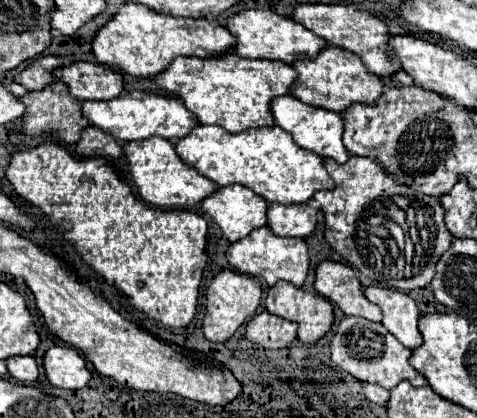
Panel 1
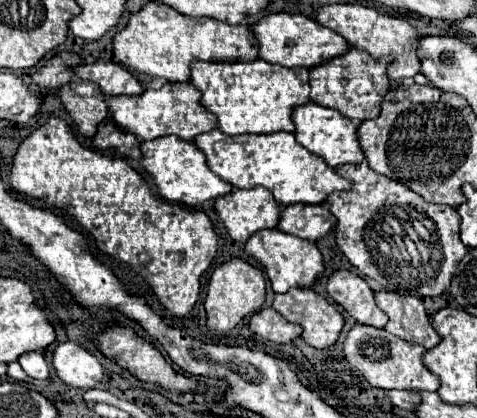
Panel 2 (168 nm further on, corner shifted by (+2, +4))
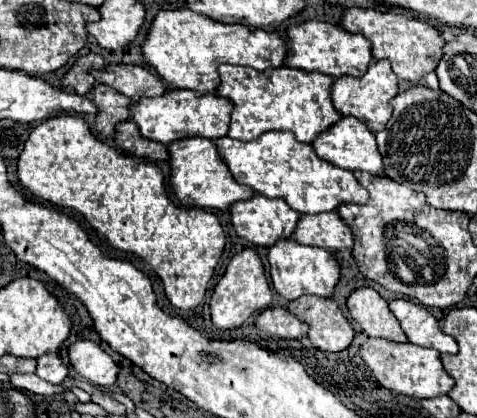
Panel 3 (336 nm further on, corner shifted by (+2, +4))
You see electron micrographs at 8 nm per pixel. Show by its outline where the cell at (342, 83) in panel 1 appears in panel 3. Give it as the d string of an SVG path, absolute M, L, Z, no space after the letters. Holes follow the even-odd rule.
M374 60L368 68L368 72L362 78L352 78L352 76L342 76L336 78L332 84L332 102L334 106L346 114L354 116L358 120L364 120L372 132L380 132L386 122L392 116L392 98L398 94L398 78L390 68L388 60Z

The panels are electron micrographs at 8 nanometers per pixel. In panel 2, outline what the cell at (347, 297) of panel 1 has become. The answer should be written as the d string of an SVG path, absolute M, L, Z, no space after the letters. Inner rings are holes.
M336 270L328 276L326 290L356 322L384 328L386 314L376 306L374 292L358 274Z

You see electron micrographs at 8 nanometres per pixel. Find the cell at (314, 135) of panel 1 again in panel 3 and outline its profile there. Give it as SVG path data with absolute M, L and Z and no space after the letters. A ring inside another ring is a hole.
M344 116L338 124L334 124L334 128L328 128L324 134L320 134L314 140L314 150L322 160L328 160L334 166L346 168L350 172L368 172L372 176L384 176L384 164L382 164L382 156L378 152L378 144L376 144L376 136L370 132L370 128L354 118L354 116Z

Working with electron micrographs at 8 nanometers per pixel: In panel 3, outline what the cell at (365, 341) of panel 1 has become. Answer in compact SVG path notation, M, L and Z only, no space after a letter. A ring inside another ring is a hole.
M368 338L360 346L360 356L366 366L374 372L374 378L388 390L406 394L412 398L436 398L444 396L454 388L454 378L444 370L440 352L414 346L414 344L396 344L384 338Z

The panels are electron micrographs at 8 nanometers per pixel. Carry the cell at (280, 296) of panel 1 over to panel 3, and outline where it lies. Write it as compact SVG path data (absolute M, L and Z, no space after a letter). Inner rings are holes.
M300 296L288 304L288 310L310 326L308 338L318 350L342 352L352 346L356 332L334 300Z

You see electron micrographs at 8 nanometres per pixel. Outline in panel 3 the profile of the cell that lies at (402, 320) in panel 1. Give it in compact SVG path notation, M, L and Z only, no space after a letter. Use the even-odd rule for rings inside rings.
M400 298L390 302L390 310L406 332L408 342L426 348L436 348L438 352L458 354L458 344L452 340L452 336L444 334L438 320L420 304Z

